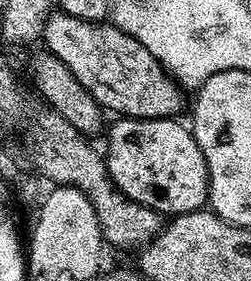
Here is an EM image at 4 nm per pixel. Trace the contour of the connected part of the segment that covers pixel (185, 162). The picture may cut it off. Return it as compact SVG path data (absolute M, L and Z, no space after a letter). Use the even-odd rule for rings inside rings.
M120 116L119 121L107 133L107 153L105 149L105 172L111 176L111 182L120 189L129 199L133 199L137 203L141 203L145 207L157 210L160 215L178 215L181 213L191 213L194 209L204 208L208 204L207 200L207 164L205 163L205 155L201 151L201 147L197 147L197 139L191 133L190 128L186 124L182 125L182 120L174 117L154 117L153 119L145 119L144 117L125 117Z

